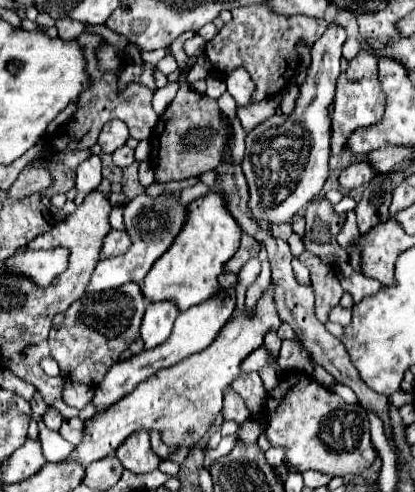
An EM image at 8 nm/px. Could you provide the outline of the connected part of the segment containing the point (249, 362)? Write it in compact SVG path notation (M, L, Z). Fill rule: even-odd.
M261 346L257 352L247 356L247 360L243 362L243 372L255 372L255 370L259 370L263 366L271 366L271 364L275 364L275 356L271 356L271 352L265 346Z

